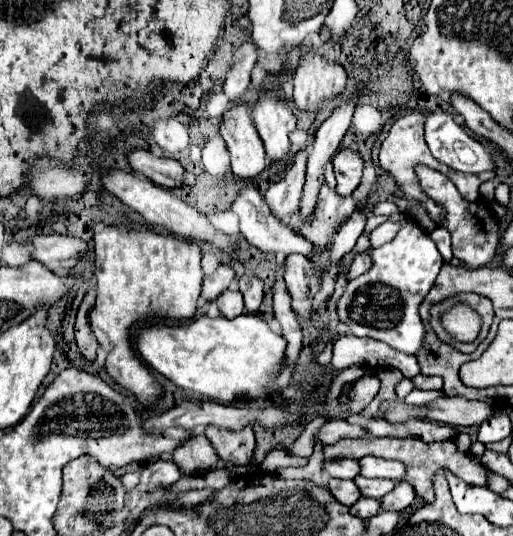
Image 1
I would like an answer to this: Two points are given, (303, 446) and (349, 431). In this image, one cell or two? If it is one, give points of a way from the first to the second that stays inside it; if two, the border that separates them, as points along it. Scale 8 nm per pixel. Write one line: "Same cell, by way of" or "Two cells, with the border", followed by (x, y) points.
Two cells, with the border (316, 444), (315, 436), (317, 435), (318, 429), (324, 423), (326, 423), (328, 419)

